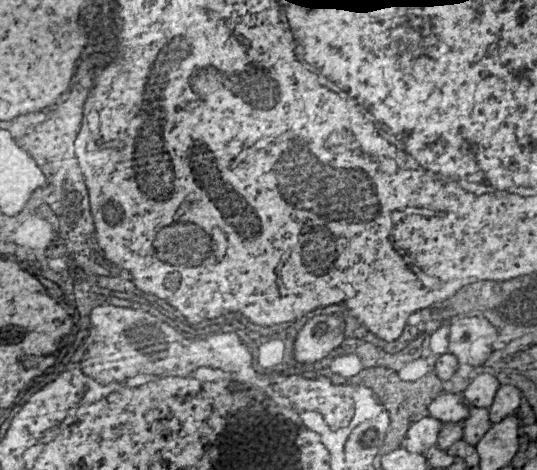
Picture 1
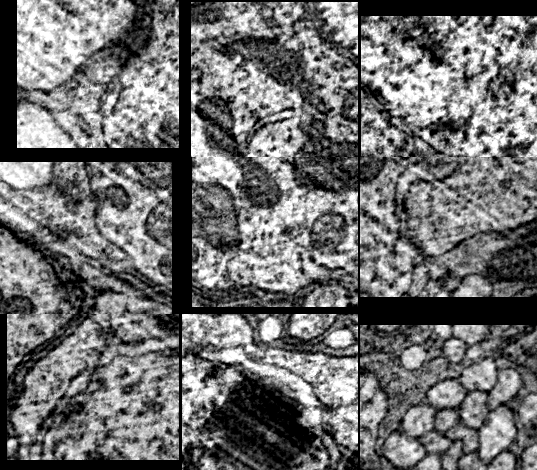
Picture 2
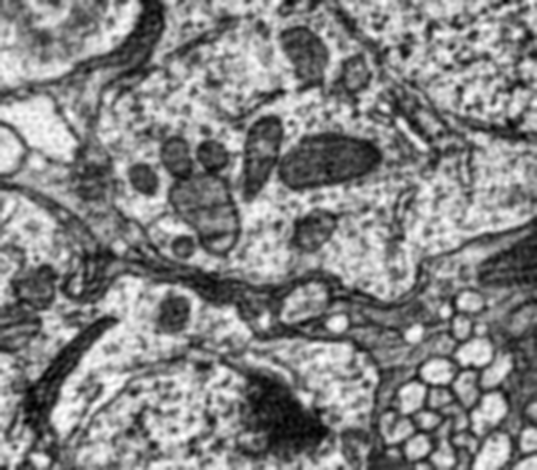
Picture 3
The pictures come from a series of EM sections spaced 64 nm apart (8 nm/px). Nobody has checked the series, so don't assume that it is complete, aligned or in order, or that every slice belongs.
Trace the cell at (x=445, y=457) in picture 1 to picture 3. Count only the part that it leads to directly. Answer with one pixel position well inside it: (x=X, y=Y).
(x=427, y=420)

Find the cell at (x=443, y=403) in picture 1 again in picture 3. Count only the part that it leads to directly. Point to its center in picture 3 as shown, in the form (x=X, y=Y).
(x=439, y=372)

